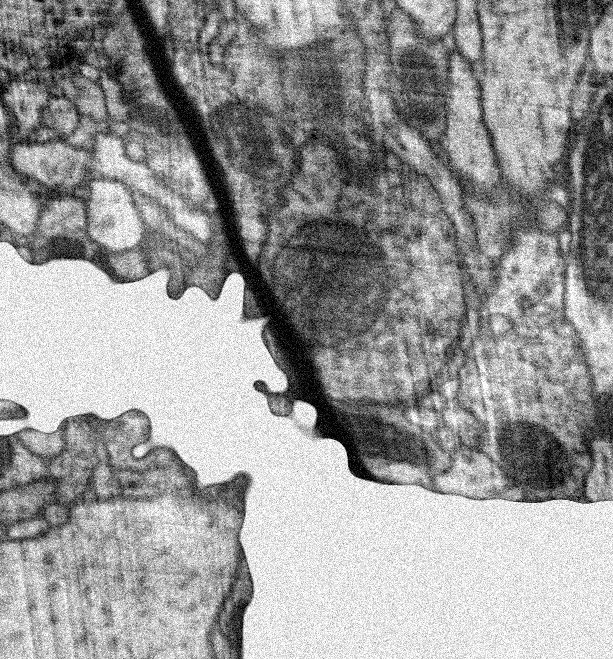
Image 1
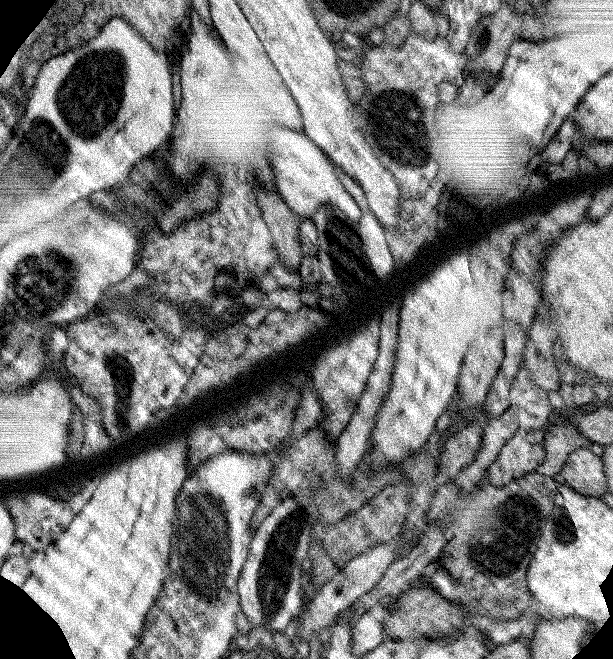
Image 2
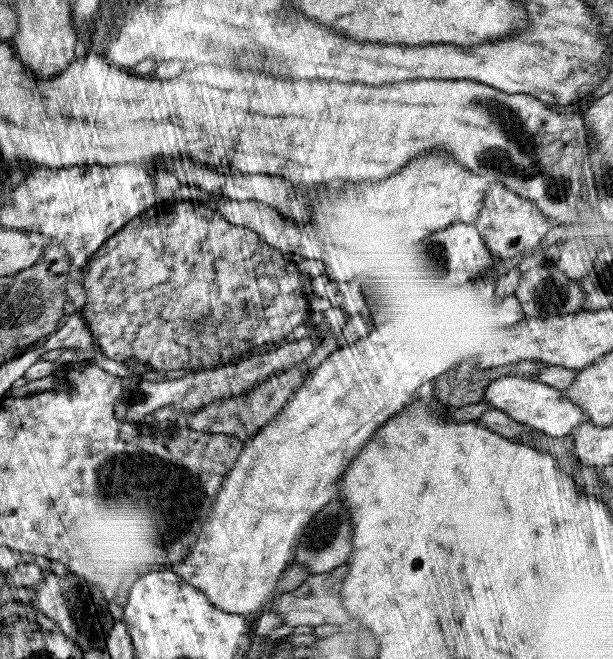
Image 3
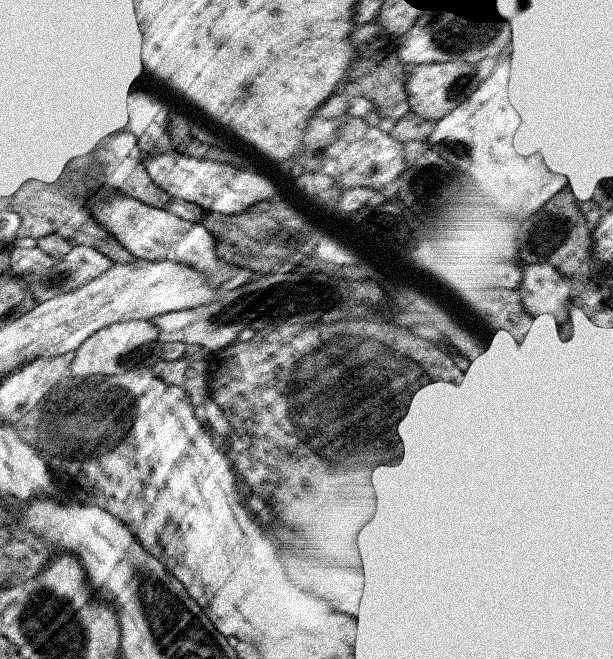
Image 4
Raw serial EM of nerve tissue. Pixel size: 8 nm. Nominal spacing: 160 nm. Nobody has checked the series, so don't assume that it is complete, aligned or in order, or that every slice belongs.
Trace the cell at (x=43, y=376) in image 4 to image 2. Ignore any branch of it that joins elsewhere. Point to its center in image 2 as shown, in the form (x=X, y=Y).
(x=253, y=67)

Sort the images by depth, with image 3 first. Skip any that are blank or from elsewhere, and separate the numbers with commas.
3, 4, 1, 2

